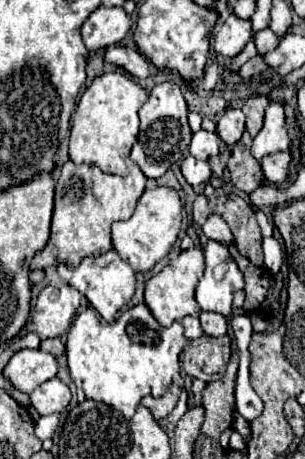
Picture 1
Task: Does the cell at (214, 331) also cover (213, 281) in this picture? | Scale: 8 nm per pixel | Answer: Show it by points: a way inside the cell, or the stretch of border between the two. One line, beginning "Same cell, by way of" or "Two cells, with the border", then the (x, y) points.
Two cells, with the border (202, 311), (214, 311), (217, 313), (221, 313), (221, 315), (224, 315), (226, 318), (229, 319)

